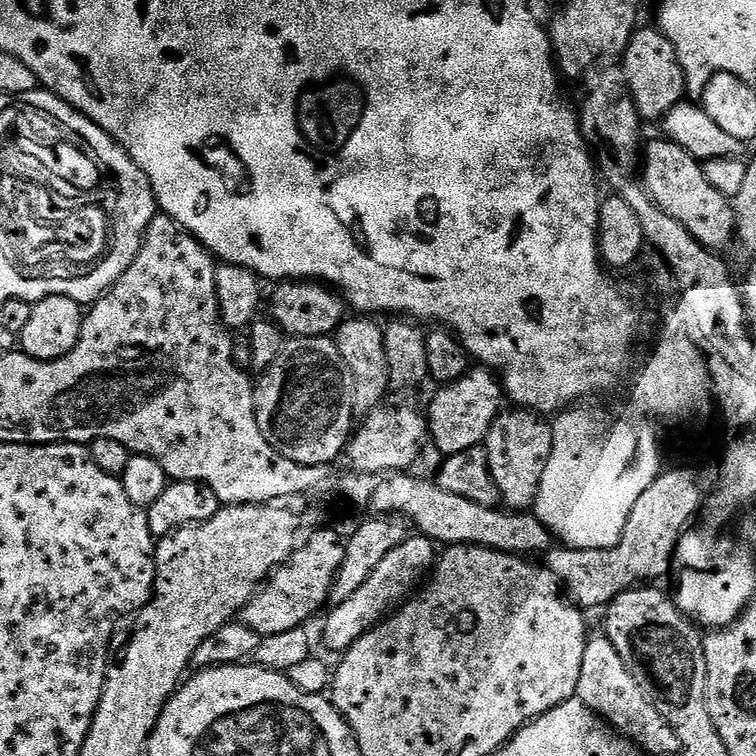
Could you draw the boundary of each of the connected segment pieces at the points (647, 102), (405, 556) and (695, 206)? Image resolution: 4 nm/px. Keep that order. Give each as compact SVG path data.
M637 27L630 42L624 47L622 67L624 81L630 86L630 94L638 106L641 121L663 121L665 114L674 110L674 106L678 106L685 99L684 71L680 59L674 46L659 27Z
M423 534L409 535L408 540L398 546L398 550L390 550L390 554L382 558L378 570L366 578L366 583L348 601L329 611L328 621L324 624L325 646L335 654L347 652L355 640L375 628L431 573L437 559L438 548L433 541Z
M667 138L652 140L642 152L642 179L652 195L652 201L670 218L678 218L698 242L713 250L724 250L728 243L733 243L736 234L736 213L729 197L723 196L706 178L704 164L695 160L682 146L672 143Z

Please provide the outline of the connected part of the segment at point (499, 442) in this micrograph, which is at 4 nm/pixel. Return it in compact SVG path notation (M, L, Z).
M519 406L505 407L494 418L482 451L488 457L488 469L500 491L503 507L514 512L531 509L538 498L542 474L552 453L551 423L541 413Z

